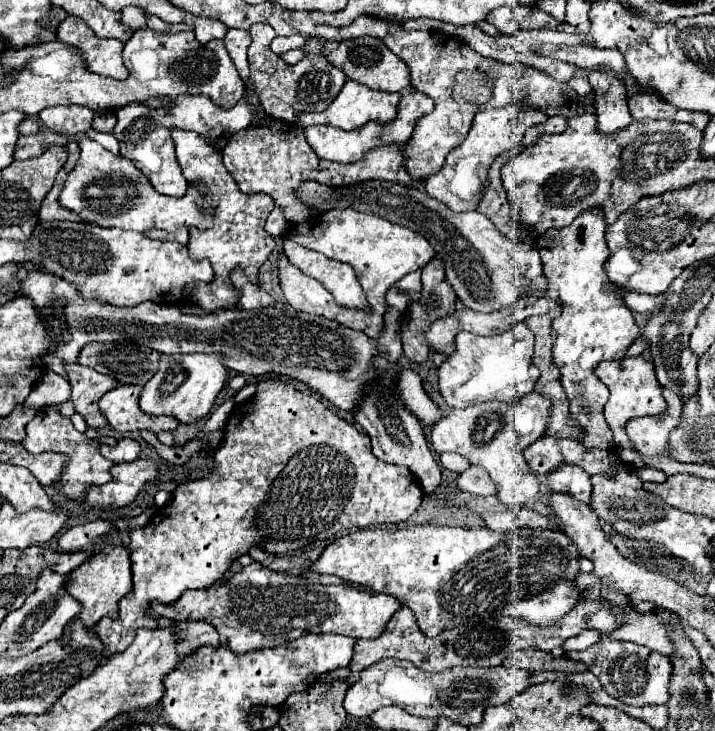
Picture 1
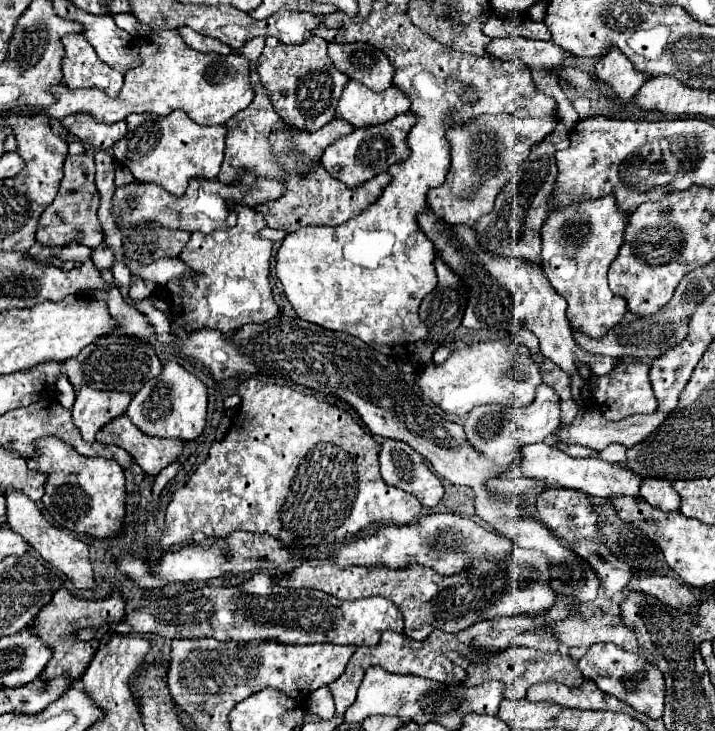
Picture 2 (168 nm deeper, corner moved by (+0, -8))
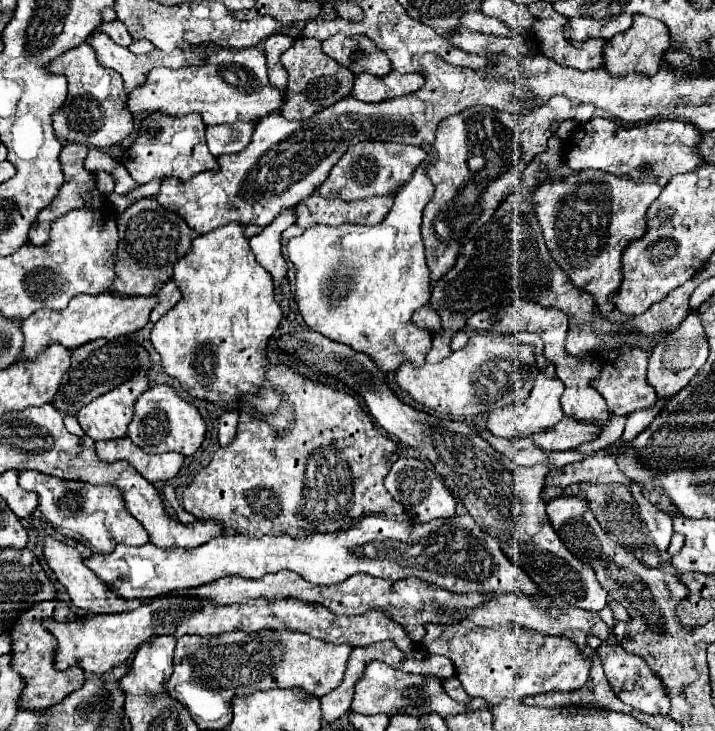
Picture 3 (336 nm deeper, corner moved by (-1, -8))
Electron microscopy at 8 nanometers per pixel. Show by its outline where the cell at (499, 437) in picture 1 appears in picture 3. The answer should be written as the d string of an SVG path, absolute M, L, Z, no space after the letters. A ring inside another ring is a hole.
M537 380L525 402L515 402L511 406L491 410L485 420L485 430L489 430L493 436L501 436L501 438L521 438L521 436L533 436L537 432L549 430L553 424L561 422L561 418L563 418L563 410L561 410L561 402L559 402L561 394L563 394L561 380Z

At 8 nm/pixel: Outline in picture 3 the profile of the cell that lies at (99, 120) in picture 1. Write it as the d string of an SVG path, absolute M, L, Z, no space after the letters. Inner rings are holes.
M87 42L57 56L55 60L51 60L47 68L55 74L63 74L69 82L67 100L63 108L53 116L53 128L57 138L85 144L85 146L111 148L131 136L135 124L133 124L131 112L125 108L127 94L123 88L123 78L121 74L109 68L103 68L97 62L95 50Z

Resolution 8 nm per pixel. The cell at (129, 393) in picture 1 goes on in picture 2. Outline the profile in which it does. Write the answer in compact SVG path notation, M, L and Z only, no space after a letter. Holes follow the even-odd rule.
M120 416L106 424L98 436L96 442L100 444L116 444L124 450L128 450L136 464L148 474L156 476L162 468L170 466L176 462L184 450L184 444L180 440L166 440L166 438L156 438L156 436L146 436L142 434L130 420L128 416Z

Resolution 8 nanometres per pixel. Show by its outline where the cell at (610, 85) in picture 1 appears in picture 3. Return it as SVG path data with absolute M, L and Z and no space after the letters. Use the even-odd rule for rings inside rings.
M637 16L629 32L617 34L611 40L607 40L603 48L603 70L613 76L627 76L631 72L653 76L659 70L665 50L669 50L669 32L665 24L661 24L659 20L647 18L647 16Z

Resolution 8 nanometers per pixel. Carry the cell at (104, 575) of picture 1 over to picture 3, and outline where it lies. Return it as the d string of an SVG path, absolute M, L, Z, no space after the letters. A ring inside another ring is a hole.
M47 600L25 612L19 620L19 624L13 628L13 668L25 678L25 690L21 692L19 706L23 708L49 708L59 704L63 698L67 698L71 692L79 690L85 682L85 672L77 666L71 666L69 670L57 670L55 668L55 648L57 640L53 634L49 634L43 628L43 616L51 618L59 616L59 622L77 620L79 616L73 614L73 610L61 602L61 600Z

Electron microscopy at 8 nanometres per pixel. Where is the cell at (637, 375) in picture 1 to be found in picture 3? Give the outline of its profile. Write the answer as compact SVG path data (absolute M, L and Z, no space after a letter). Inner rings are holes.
M617 348L609 350L603 356L601 376L591 382L591 386L605 398L609 412L613 414L631 414L635 410L651 408L657 402L653 386L647 384L647 354L641 348Z

